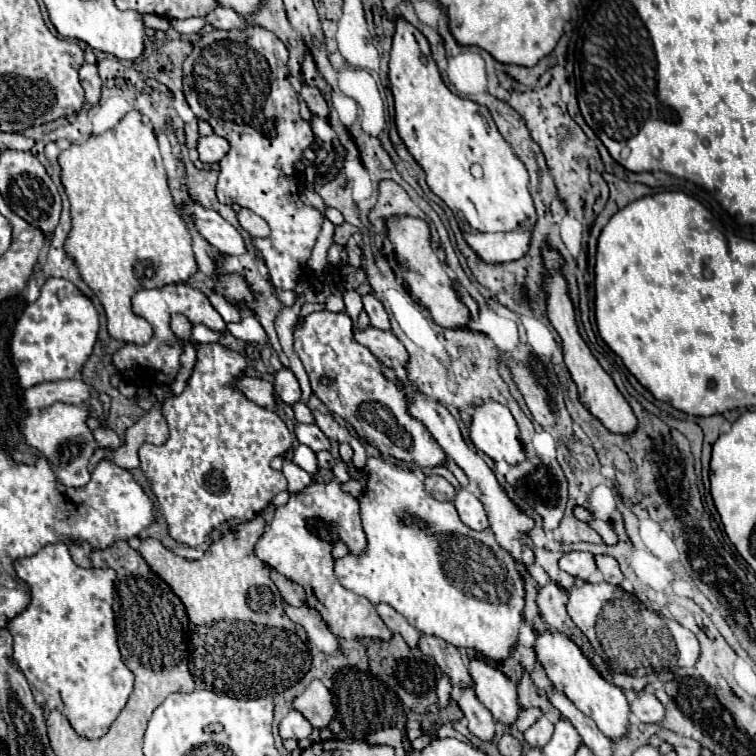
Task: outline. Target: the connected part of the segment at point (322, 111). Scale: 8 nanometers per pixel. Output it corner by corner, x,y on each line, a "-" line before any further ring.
303,85
303,89
301,89
301,93
299,93
299,95
307,101
307,105
309,105
309,109
311,109
311,113
313,113
313,115
329,117
329,105
327,105
327,101
325,101
323,93
321,93
317,87

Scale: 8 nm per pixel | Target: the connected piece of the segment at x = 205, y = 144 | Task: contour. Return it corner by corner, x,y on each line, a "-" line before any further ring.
219,135
199,137
197,151
199,151
199,159
203,163
219,163
229,151
229,141
219,137

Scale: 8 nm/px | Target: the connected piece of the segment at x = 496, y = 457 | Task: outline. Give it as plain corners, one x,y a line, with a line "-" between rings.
489,401
477,405
473,409
469,431
473,445
493,461
517,465
525,459
525,451
519,441
519,427
515,425
511,411
501,403

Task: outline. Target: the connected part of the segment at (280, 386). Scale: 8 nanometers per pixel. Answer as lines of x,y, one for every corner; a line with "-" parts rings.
287,367
275,373
275,391
287,405
293,405
301,399
301,387
299,387
293,371
289,371

